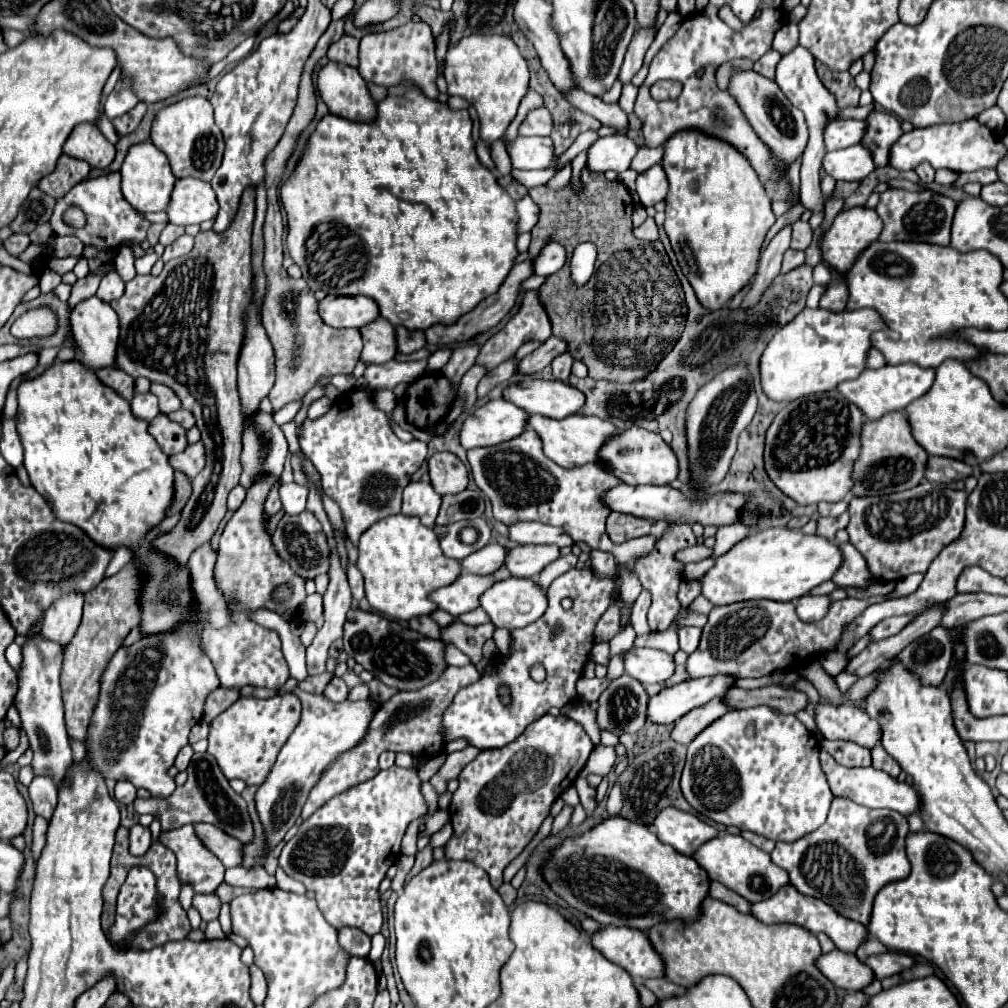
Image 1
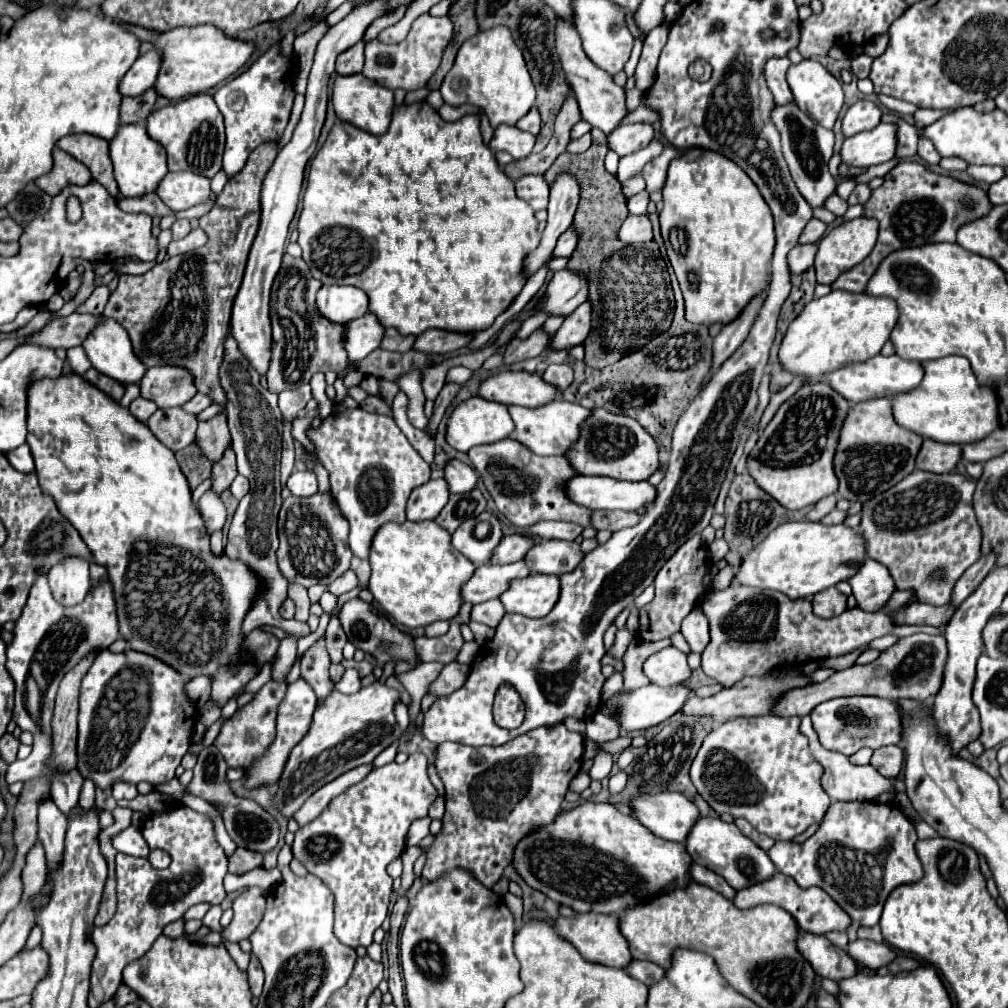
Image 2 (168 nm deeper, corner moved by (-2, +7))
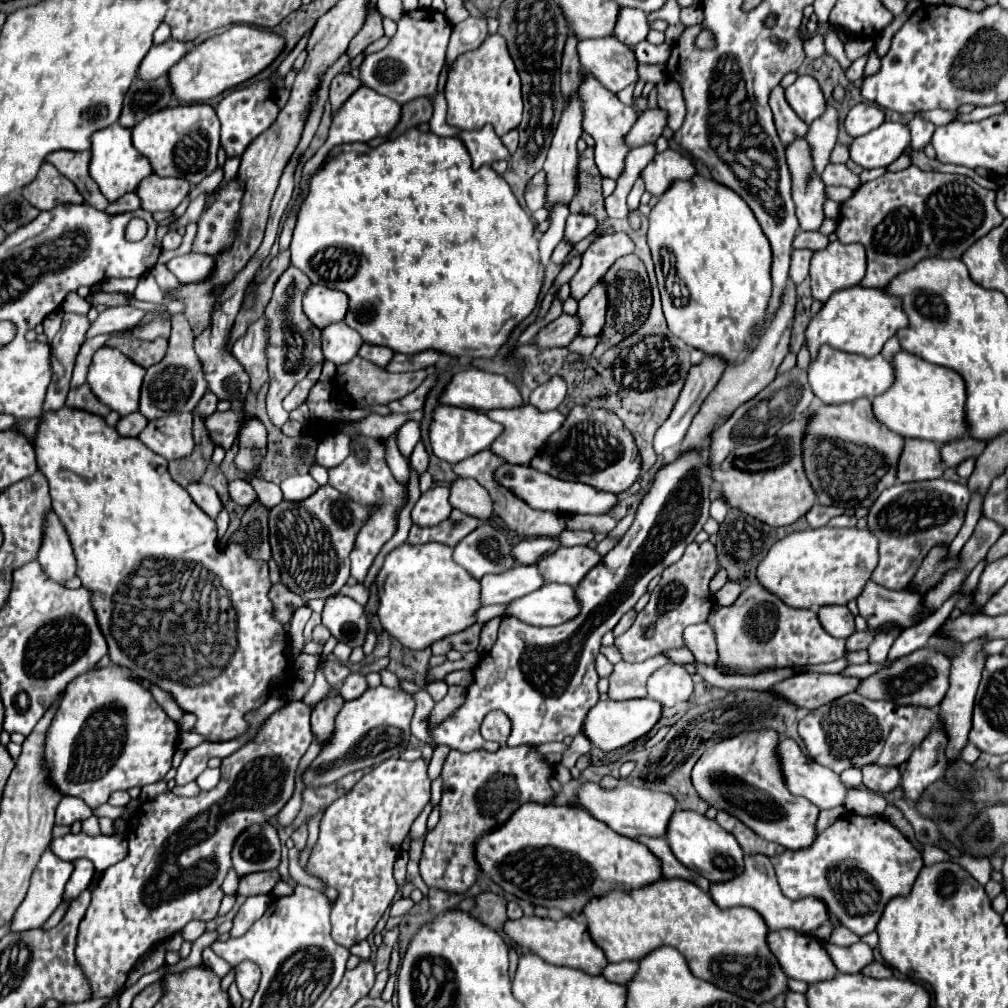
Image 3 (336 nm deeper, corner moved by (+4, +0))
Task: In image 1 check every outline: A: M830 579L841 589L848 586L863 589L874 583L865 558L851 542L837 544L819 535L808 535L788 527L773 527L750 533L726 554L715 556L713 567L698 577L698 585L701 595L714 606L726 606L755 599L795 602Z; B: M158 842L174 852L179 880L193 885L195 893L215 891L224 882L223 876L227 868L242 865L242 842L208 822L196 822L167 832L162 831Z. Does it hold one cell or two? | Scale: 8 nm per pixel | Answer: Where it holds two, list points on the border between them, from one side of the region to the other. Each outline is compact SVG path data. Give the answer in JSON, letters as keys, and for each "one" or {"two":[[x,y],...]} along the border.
{"A":{"two":[[838,544],[837,547],[841,554],[841,560],[832,573],[832,578]]},"B":{"two":[[193,825],[196,837],[226,868]]}}

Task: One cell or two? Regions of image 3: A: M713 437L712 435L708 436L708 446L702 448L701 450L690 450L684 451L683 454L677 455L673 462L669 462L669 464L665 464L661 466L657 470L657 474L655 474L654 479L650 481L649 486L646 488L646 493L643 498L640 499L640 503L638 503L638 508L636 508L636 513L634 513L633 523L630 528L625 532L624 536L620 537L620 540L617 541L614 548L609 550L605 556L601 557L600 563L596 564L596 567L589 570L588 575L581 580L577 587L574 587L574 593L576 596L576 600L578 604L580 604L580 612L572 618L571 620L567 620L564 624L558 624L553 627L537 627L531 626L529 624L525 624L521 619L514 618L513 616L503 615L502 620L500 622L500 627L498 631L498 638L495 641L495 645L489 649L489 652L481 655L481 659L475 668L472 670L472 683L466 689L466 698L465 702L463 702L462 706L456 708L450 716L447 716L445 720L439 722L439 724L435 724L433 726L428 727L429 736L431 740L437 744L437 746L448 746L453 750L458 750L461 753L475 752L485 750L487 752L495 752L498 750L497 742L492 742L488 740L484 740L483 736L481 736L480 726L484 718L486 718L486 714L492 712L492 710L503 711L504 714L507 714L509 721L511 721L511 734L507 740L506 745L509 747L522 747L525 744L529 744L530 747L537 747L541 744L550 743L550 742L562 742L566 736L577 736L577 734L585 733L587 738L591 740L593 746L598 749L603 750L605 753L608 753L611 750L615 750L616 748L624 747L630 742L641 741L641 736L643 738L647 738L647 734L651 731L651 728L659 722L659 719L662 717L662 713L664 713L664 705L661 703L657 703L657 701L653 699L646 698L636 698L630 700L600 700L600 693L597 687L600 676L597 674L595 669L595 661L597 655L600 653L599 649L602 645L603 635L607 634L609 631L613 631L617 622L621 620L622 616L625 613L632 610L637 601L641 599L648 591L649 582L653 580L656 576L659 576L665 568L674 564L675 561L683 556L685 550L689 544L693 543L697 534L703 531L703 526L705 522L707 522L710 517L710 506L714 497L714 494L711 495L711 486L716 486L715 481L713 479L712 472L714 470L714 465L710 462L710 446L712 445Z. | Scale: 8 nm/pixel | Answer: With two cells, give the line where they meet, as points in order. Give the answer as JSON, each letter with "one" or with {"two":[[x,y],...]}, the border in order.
{"A":{"two":[[599,699],[585,716],[582,726],[583,732]]}}

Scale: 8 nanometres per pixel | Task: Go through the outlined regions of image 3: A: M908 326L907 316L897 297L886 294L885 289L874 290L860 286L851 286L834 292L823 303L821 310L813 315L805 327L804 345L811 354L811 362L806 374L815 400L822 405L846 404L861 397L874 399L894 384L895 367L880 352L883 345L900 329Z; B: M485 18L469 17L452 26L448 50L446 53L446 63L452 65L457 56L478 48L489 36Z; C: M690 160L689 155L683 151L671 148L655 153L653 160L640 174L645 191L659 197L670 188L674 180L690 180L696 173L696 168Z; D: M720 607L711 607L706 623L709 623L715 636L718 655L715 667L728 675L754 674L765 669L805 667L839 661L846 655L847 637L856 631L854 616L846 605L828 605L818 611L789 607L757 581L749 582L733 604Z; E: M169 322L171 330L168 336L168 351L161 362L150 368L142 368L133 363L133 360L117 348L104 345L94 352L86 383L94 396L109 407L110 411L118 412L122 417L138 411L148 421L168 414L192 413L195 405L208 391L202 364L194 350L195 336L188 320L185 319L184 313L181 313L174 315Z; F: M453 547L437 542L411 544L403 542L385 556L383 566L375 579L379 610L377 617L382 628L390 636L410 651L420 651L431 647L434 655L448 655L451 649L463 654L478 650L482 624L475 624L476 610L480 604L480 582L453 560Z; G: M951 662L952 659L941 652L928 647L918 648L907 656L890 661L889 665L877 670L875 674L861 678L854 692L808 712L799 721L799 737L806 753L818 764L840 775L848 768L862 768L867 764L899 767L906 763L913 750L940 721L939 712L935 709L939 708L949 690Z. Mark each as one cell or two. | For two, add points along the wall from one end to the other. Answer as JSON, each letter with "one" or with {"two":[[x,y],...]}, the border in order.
{"A":{"two":[[879,353],[867,357],[824,344],[811,359]]},"B":"one","C":"one","D":{"two":[[816,611],[820,625],[828,633],[838,638],[846,638]]},"E":{"two":[[146,368],[139,391],[138,410]]},"F":{"two":[[474,623],[461,631],[446,635],[440,640],[437,639],[431,646]]},"G":{"two":[[854,691],[864,697],[875,700],[888,699],[899,704],[920,705],[934,709]]}}

